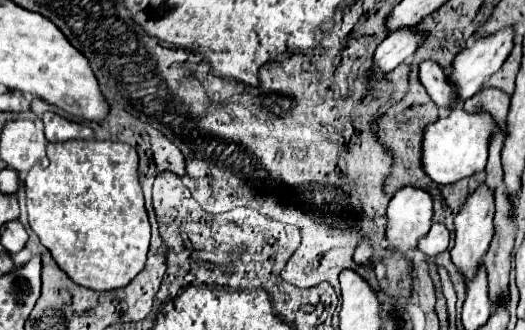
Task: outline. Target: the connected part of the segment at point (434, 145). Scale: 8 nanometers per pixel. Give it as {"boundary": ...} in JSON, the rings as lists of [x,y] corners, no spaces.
{"boundary":[[[456,106],[450,114],[428,124],[422,136],[422,168],[428,178],[436,184],[452,184],[484,170],[488,158],[488,140],[496,130],[494,126],[496,124],[490,120],[490,114],[468,114],[462,110],[462,106]]]}

